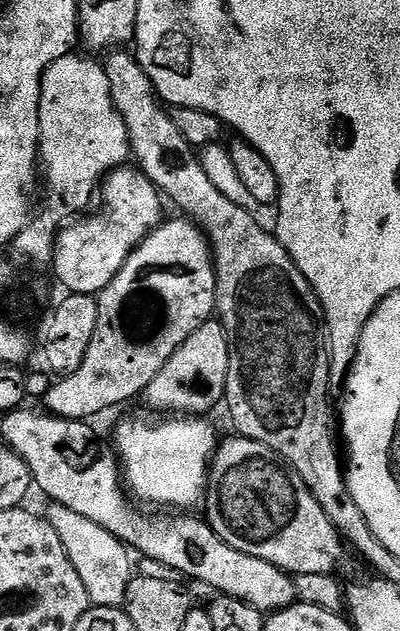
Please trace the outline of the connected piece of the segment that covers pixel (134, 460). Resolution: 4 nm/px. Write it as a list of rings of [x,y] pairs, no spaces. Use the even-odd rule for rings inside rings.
[[[207,418],[160,420],[163,421],[155,425],[147,420],[120,422],[113,444],[117,449],[123,479],[136,501],[168,504],[171,510],[193,510],[189,508],[198,504],[200,507],[205,500],[209,465],[217,447],[215,428]]]

